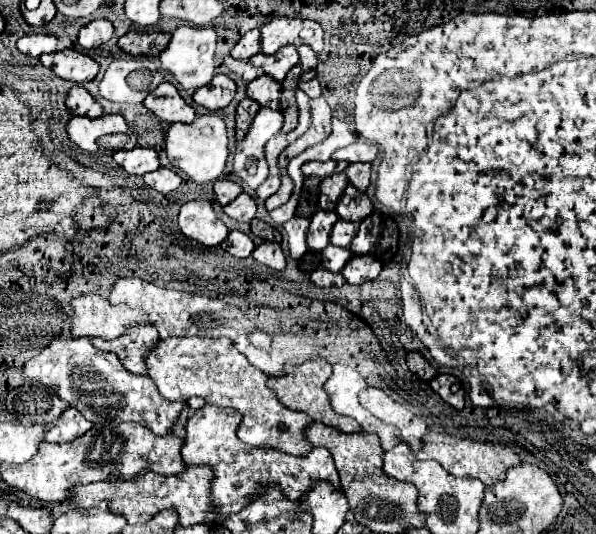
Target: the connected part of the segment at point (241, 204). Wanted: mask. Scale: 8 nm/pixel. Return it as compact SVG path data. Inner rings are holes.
M241 193L235 201L225 205L223 211L235 221L247 221L249 223L255 217L257 205L255 205L255 199L249 193Z

